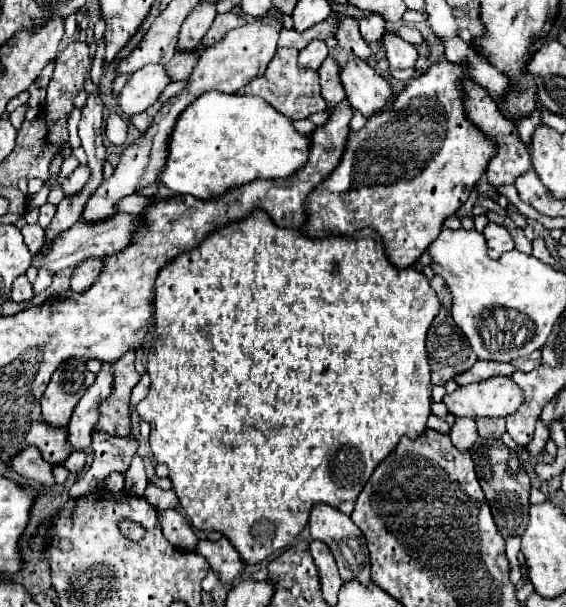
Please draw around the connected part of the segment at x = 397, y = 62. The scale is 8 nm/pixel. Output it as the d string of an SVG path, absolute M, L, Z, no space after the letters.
M390 30L384 32L382 42L386 46L386 56L388 56L390 68L404 70L404 68L414 68L416 66L416 60L418 60L416 46L404 42L400 36L394 36Z

